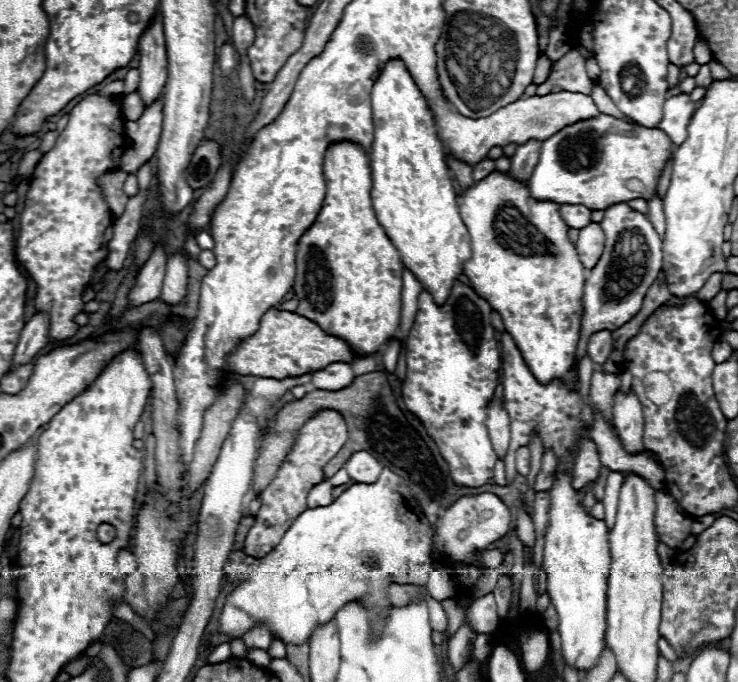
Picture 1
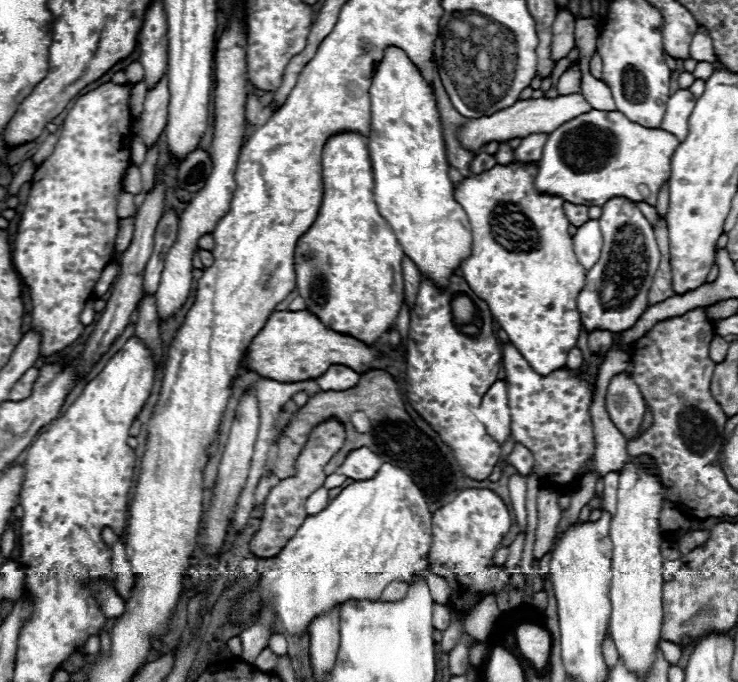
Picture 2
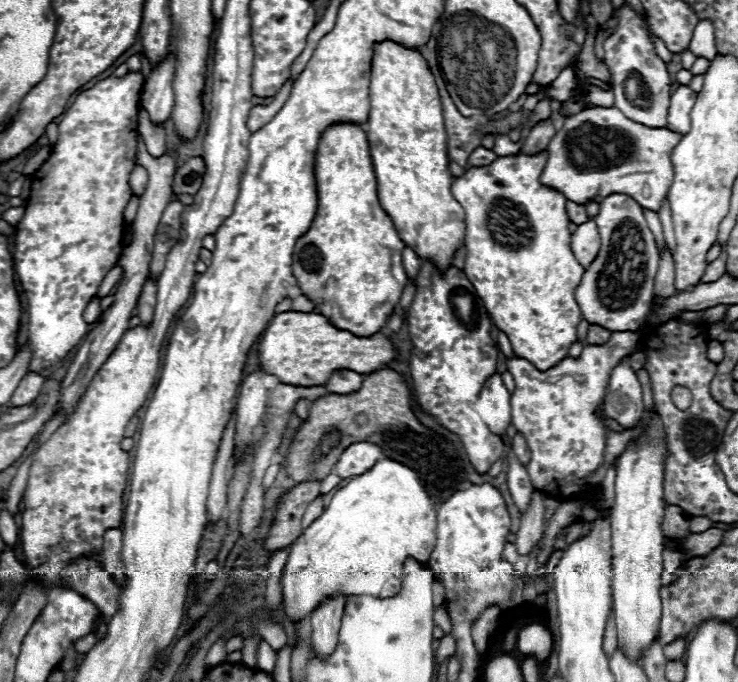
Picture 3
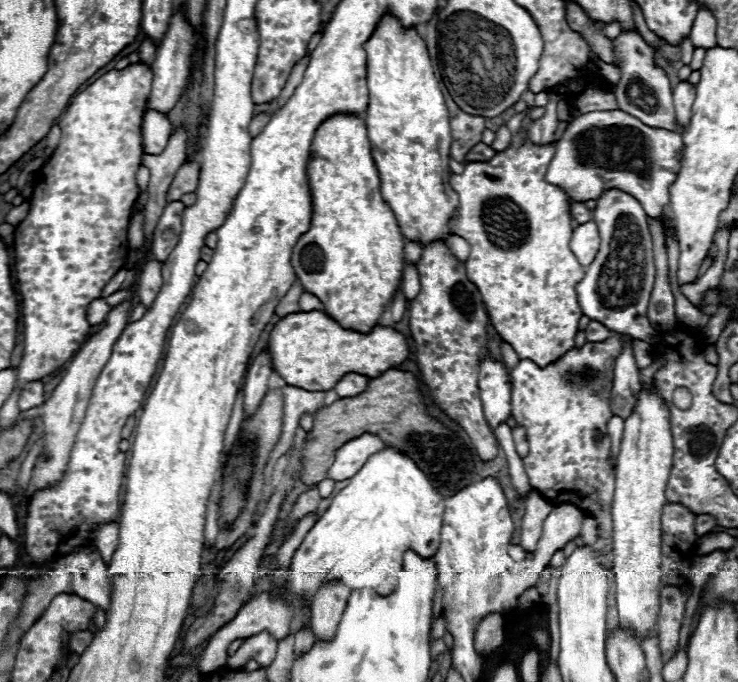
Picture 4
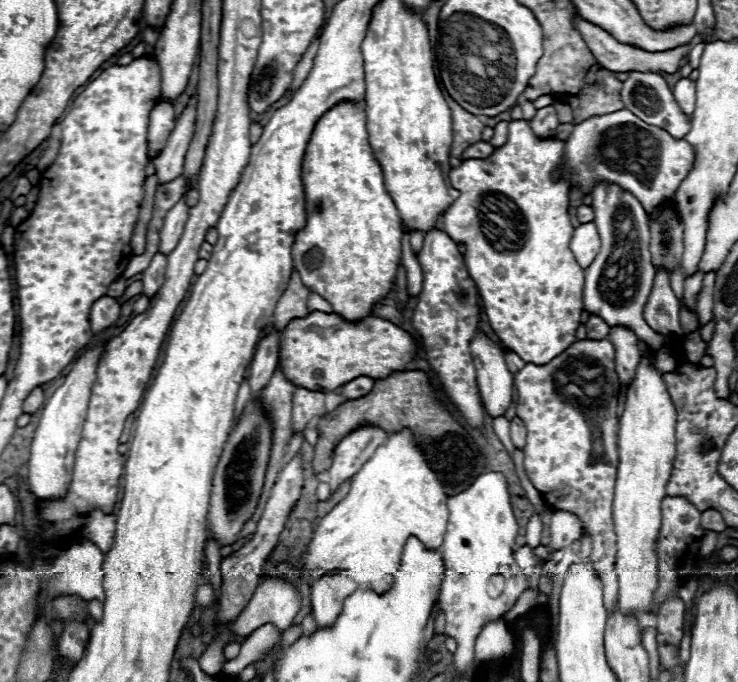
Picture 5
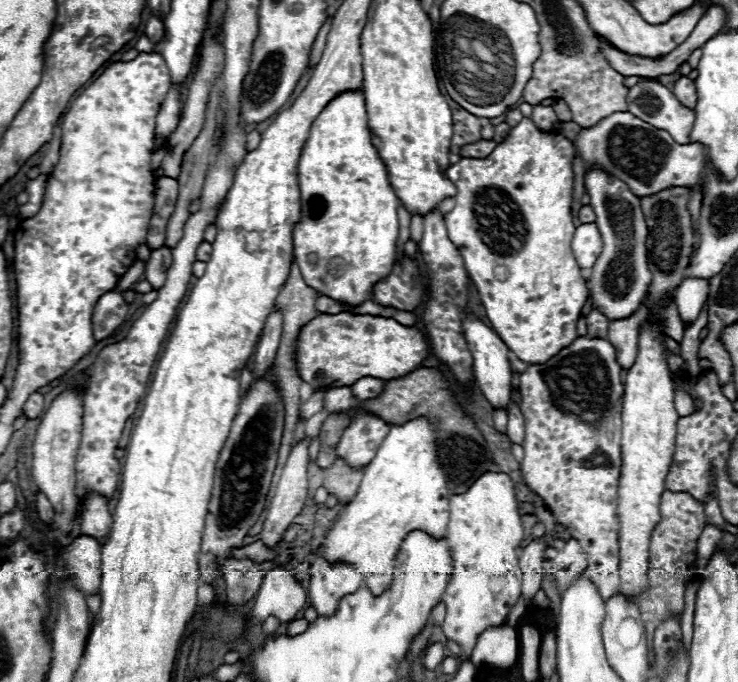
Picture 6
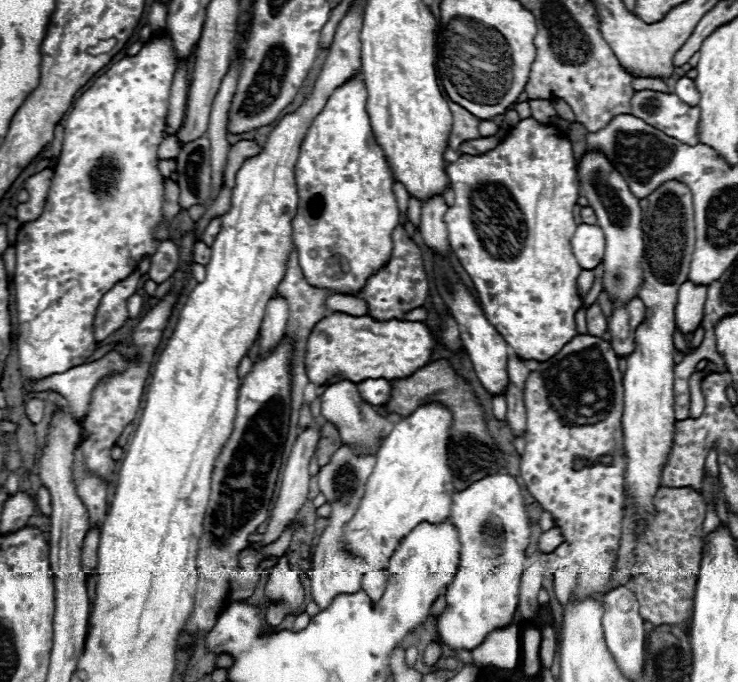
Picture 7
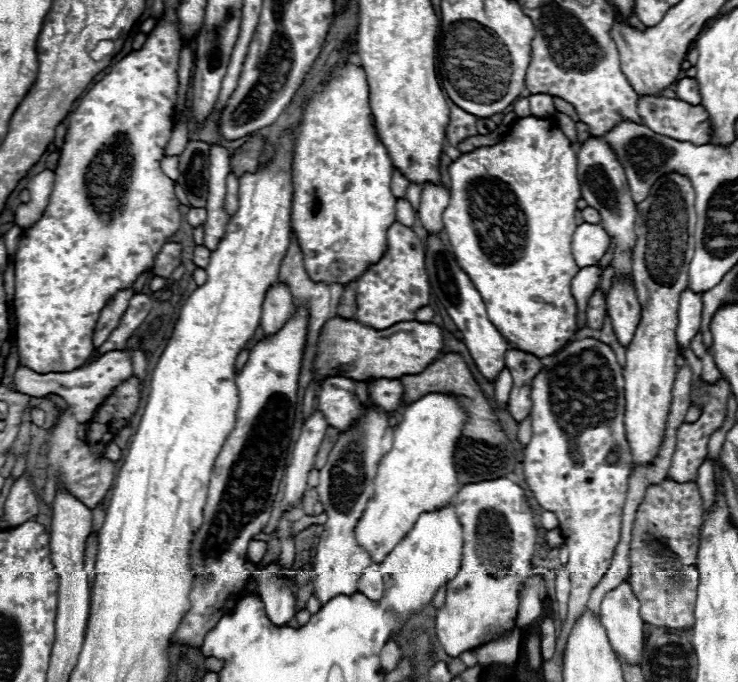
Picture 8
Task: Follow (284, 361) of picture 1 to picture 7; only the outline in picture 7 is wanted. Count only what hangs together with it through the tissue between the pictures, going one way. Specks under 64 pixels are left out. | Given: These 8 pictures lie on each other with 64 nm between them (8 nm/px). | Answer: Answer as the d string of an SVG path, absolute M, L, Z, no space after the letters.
M336 312L320 320L306 342L306 374L308 380L316 386L326 386L328 382L336 380L350 380L360 382L368 376L384 376L386 380L406 378L426 366L430 362L430 354L436 348L434 334L422 322L402 322L402 320L372 320L370 316L350 316L344 312Z

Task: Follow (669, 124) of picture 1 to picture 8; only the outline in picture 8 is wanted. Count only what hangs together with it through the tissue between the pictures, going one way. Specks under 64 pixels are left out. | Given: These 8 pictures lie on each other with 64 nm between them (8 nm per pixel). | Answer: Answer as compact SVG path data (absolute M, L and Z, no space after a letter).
M682 78L676 84L676 94L680 100L688 102L688 104L700 104L700 90L698 90L698 82L694 78Z

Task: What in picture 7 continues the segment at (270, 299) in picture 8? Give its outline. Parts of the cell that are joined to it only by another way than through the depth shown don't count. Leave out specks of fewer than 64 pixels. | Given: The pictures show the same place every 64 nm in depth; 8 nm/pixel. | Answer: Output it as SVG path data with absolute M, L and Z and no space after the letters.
M280 296L272 298L266 306L266 314L260 326L260 338L258 338L260 356L268 356L278 346L280 338L284 336L286 320L288 320L288 304Z

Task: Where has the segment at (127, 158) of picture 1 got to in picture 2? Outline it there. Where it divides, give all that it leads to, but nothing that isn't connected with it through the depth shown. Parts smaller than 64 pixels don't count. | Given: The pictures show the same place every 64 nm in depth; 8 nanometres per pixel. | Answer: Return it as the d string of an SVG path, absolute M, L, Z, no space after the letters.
M164 76L154 90L146 92L144 112L132 124L132 132L142 138L142 142L144 142L146 148L154 146L158 142L160 134L166 128L168 98L170 98L170 94L168 94L168 76Z

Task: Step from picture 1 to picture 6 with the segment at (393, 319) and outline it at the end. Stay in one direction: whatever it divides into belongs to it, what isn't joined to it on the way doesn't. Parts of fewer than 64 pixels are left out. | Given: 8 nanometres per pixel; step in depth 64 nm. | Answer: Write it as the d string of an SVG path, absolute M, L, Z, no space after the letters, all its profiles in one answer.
M362 92L336 96L314 120L298 162L298 184L302 220L294 228L294 262L304 282L324 296L338 298L336 302L350 306L362 304L370 298L376 282L388 278L392 272L398 242L398 198L388 182L386 166L372 146Z

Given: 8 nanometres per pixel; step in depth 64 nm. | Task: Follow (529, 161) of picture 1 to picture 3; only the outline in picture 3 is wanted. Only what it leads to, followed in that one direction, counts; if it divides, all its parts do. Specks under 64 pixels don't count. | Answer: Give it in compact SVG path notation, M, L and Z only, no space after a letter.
M550 120L534 126L534 128L530 130L526 142L522 144L520 152L522 152L522 154L538 154L538 152L542 152L542 150L548 146L548 142L552 140L554 134L556 134L556 130L554 130L554 126L552 126Z

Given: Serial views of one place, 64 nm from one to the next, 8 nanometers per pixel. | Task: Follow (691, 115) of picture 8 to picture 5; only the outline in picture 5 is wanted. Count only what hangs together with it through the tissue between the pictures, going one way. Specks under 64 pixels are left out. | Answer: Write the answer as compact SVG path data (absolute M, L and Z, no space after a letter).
M630 70L628 78L622 82L620 96L622 96L624 108L630 110L640 120L644 120L646 124L664 128L674 138L684 138L684 134L688 134L690 118L680 112L678 104L674 102L674 96L672 96L672 90L670 90L668 82L658 72L634 72L634 70Z

